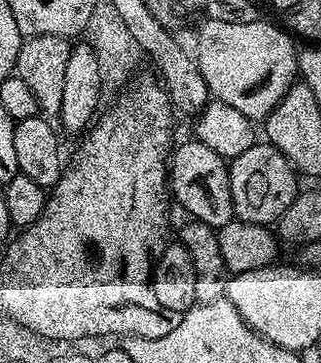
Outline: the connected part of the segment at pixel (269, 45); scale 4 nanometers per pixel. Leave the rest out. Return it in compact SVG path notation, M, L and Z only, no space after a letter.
M209 19L204 22L198 30L196 61L211 95L217 101L244 112L244 116L251 120L264 120L299 77L295 39L285 29L282 31L266 20L228 23Z

